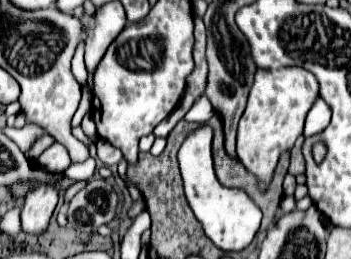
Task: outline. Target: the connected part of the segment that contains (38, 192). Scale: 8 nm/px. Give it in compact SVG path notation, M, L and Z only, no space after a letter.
M42 183L30 195L26 195L22 205L22 231L26 233L42 233L48 227L48 221L59 201L56 185Z

